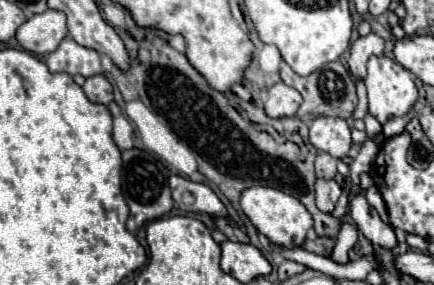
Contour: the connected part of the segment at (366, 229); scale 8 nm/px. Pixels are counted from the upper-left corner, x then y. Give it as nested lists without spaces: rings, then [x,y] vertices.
[[[362,194],[352,196],[352,200],[350,200],[350,212],[352,212],[352,220],[356,222],[358,230],[372,244],[378,244],[384,250],[392,250],[398,244],[394,228],[388,226],[386,222],[382,222],[382,218],[378,216],[378,212],[368,204],[368,200]]]

